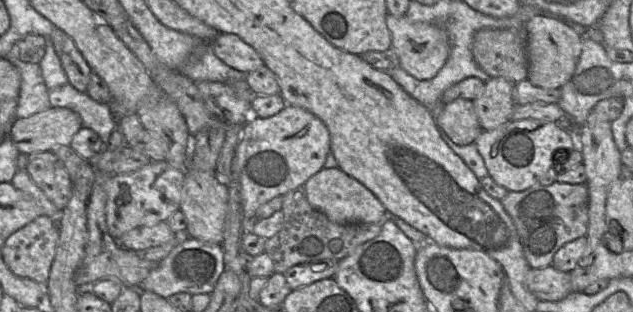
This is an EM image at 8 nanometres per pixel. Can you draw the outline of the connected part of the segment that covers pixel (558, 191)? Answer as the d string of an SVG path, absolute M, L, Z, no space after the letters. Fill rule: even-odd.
M557 181L549 186L536 184L522 192L509 192L501 203L516 227L525 259L531 269L551 266L554 255L562 246L587 235L589 192L586 184Z

